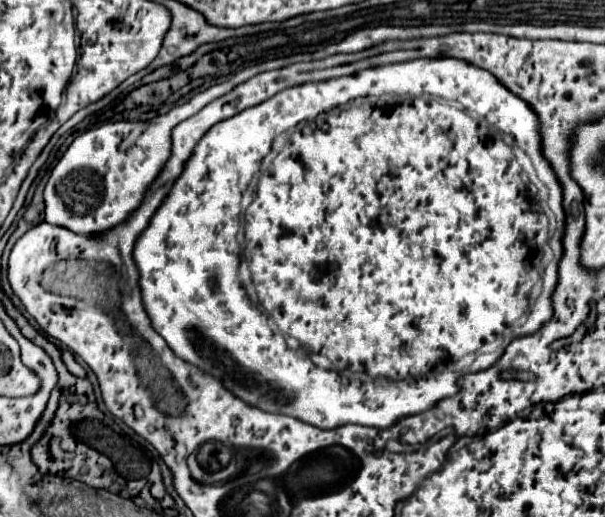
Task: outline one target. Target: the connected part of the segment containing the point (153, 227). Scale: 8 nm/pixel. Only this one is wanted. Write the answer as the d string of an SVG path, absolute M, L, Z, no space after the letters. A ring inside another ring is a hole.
M430 58L430 60L412 60L412 62L402 62L402 64L388 64L380 68L362 70L354 76L334 78L326 82L312 82L306 86L294 86L290 90L284 90L276 98L270 98L270 102L262 102L262 106L254 106L250 110L244 110L242 114L236 114L234 118L228 118L226 122L220 122L218 126L214 126L214 130L210 130L210 134L206 134L206 138L202 138L202 142L198 142L192 158L184 166L182 176L176 180L168 198L162 202L158 212L152 216L148 228L140 234L140 240L136 244L134 260L140 270L141 294L144 296L146 312L152 318L154 330L168 342L168 346L174 350L176 356L180 356L186 362L196 364L204 372L218 378L234 396L238 396L246 404L258 406L260 410L294 416L318 428L336 428L342 424L388 428L394 422L398 422L398 418L402 416L412 416L412 414L420 414L428 410L438 400L454 396L458 390L458 378L462 376L462 374L446 374L434 368L438 368L442 362L448 362L448 360L460 360L462 356L476 352L482 344L485 345L479 349L481 353L493 352L498 346L504 344L506 334L508 334L505 349L513 340L508 326L510 322L514 322L518 316L526 312L528 292L532 290L536 280L538 278L542 280L542 294L550 294L550 290L554 290L554 282L558 278L556 264L563 254L562 237L565 222L562 194L560 194L562 190L548 162L542 158L538 134L540 132L538 132L536 114L518 96L510 94L500 82L494 82L494 76L490 76L486 70L478 70L476 66L466 66L466 62L458 62L454 58ZM338 109L342 109L342 114L330 114L330 110ZM328 114L334 115L334 118L326 122ZM476 119L482 119L489 125L485 125L485 130L478 130L478 126L474 126ZM304 120L313 120L313 123L304 124L304 128L296 130L290 136L288 146L276 156L272 166L260 176L254 204L246 212L246 258L250 260L258 298L268 313L264 314L250 300L248 292L244 290L242 280L238 278L240 244L236 240L236 234L240 228L240 200L250 180L258 174L260 162L270 152L274 138L282 132L292 130ZM268 315L277 324L282 334L270 328ZM498 334L502 334L502 338L490 345L488 342L492 342ZM284 335L298 340L300 348L288 348ZM312 352L330 358L332 368L322 368L314 364L310 358Z

